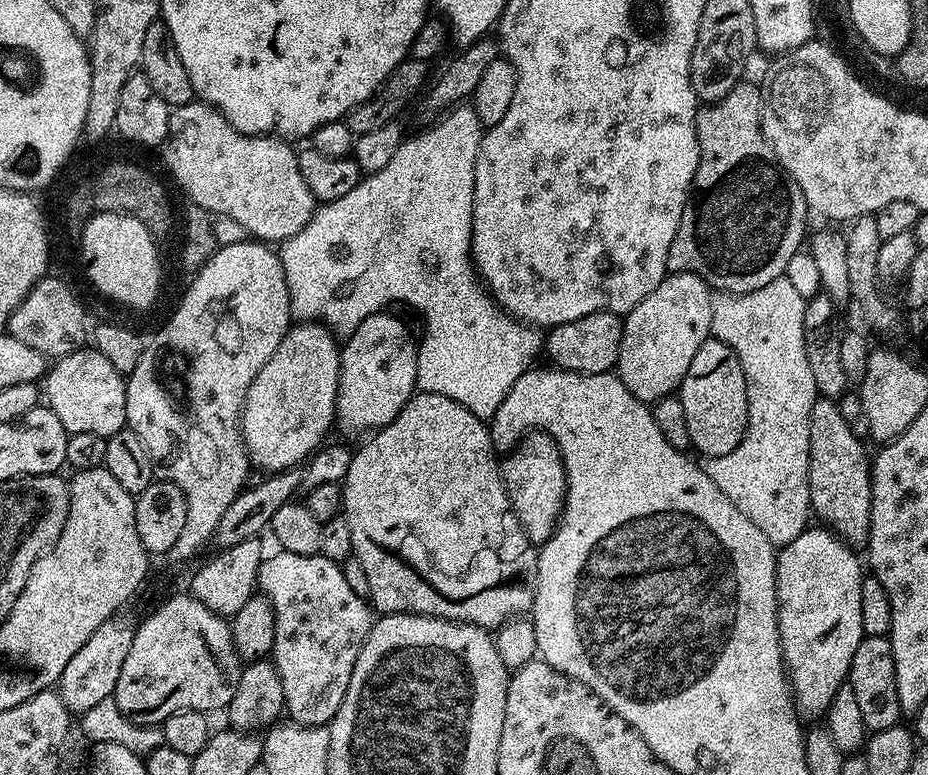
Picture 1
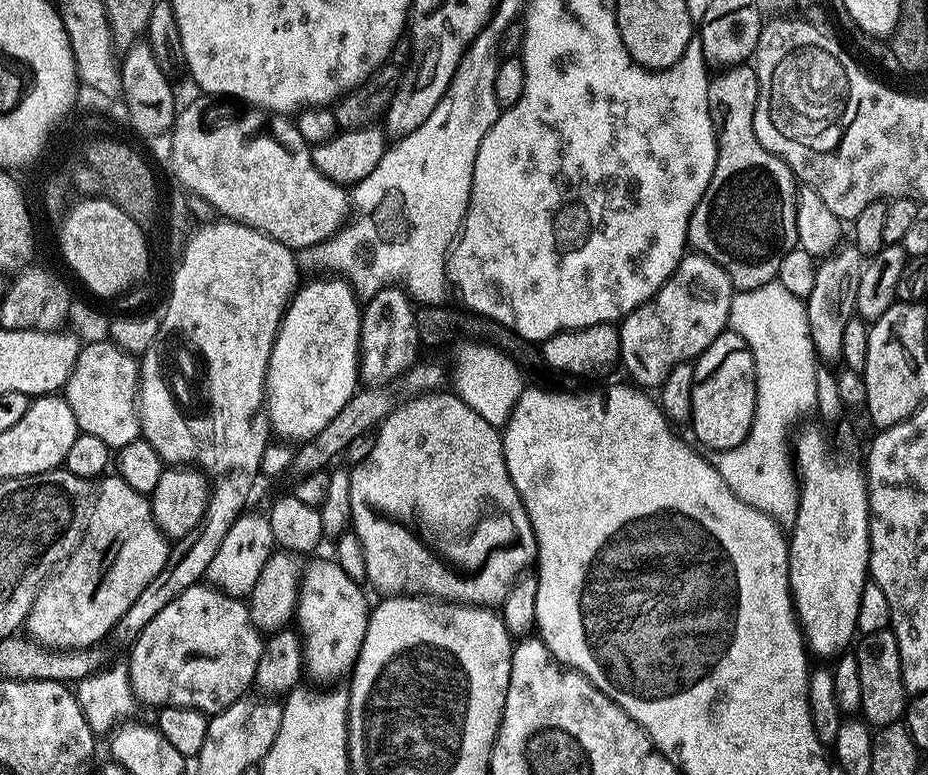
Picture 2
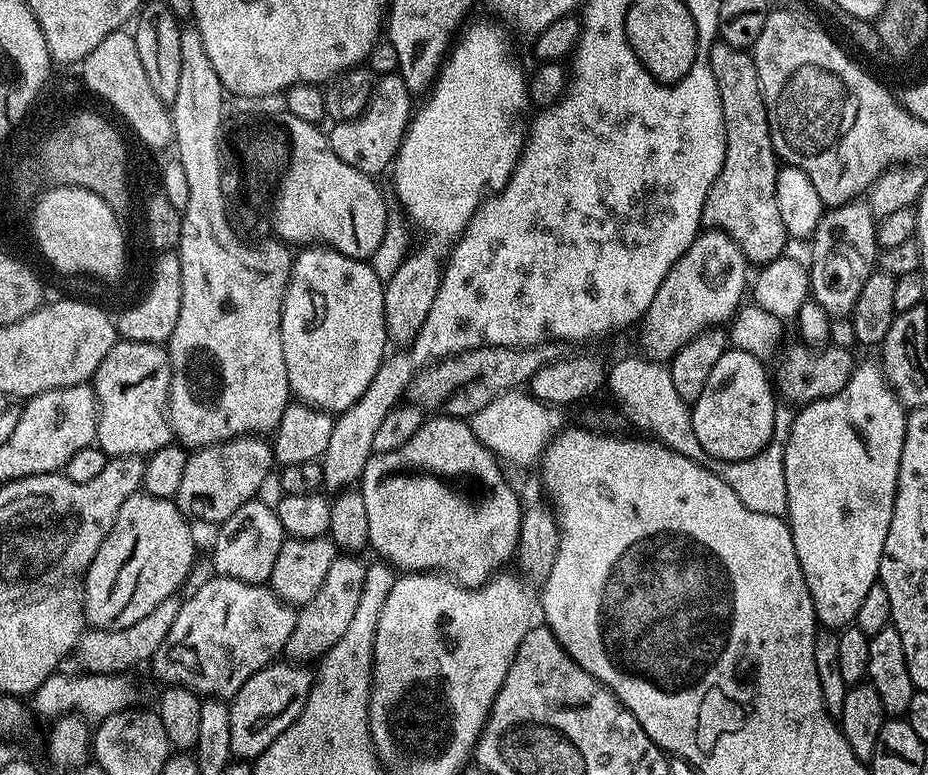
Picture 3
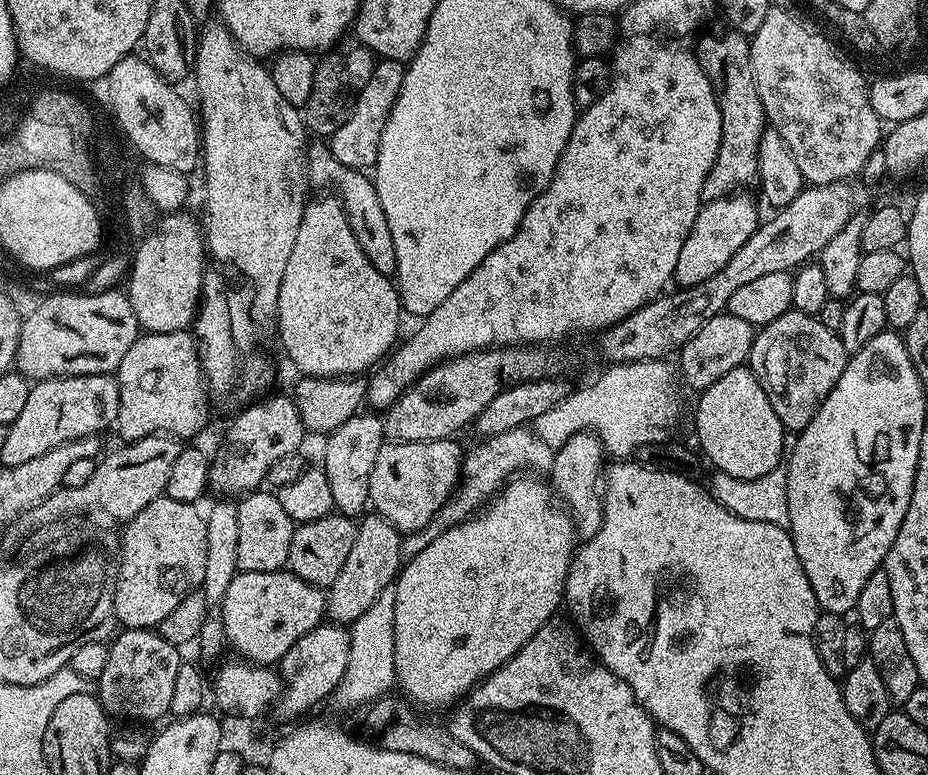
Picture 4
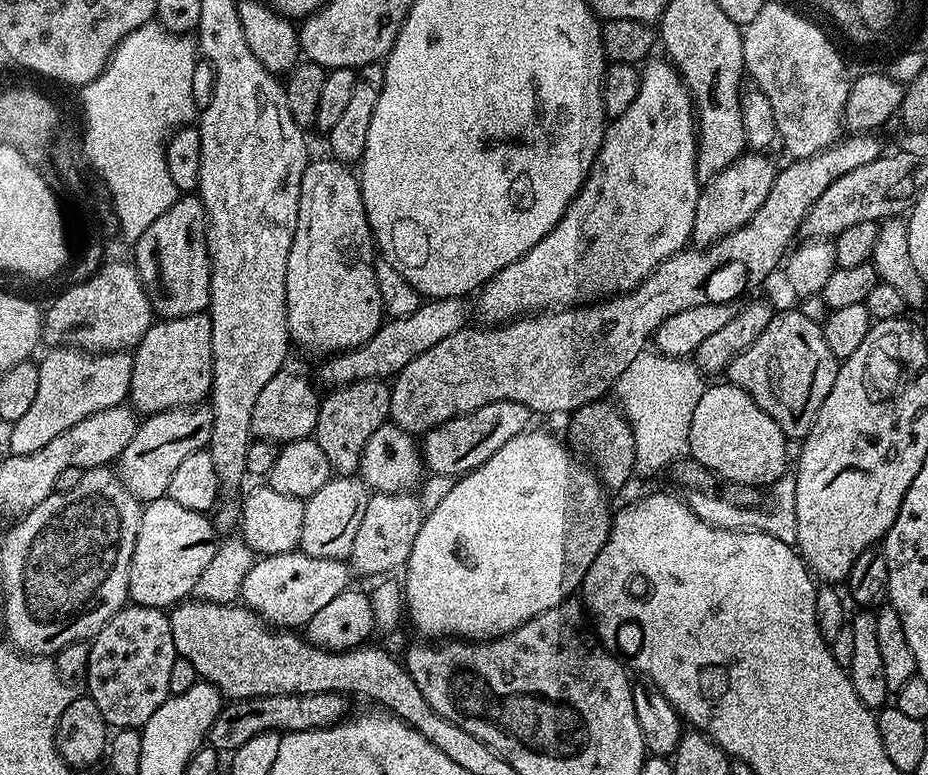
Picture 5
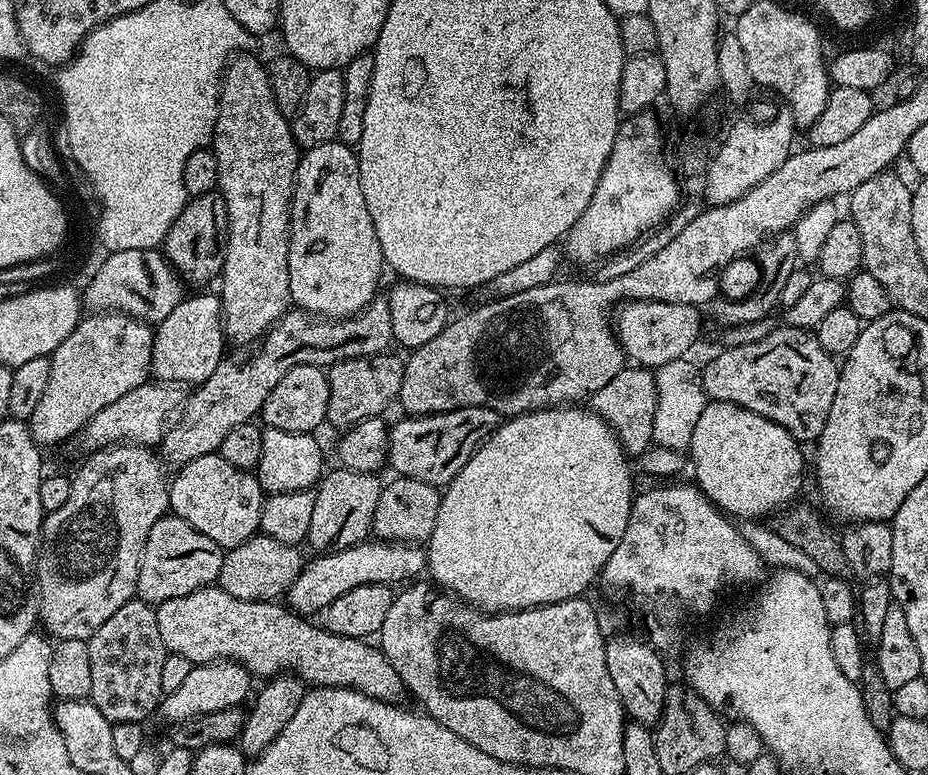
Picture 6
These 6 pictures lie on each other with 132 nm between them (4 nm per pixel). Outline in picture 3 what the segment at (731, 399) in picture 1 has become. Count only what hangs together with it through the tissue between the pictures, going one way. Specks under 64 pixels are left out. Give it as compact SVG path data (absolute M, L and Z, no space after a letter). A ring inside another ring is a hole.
M744 346L729 347L728 351L722 354L722 358L714 362L710 370L710 378L706 378L706 386L702 386L702 394L698 394L695 404L691 405L694 434L702 444L702 449L712 460L738 462L754 458L770 443L776 433L774 418L778 407L778 396L774 391L769 369L767 372L763 362L752 352L755 351Z

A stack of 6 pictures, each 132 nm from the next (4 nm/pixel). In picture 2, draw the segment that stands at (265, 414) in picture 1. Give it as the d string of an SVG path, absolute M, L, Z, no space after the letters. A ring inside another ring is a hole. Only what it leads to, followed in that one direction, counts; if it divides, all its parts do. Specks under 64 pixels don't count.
M344 278L301 283L288 309L268 363L266 415L277 437L307 442L350 402L362 380L360 371L360 318L362 304L356 289Z

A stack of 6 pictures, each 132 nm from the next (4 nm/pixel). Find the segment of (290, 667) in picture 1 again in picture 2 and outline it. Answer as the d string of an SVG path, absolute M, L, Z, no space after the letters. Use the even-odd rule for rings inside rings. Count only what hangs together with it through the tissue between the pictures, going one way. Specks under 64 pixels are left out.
M335 559L316 560L303 574L300 603L296 605L295 623L304 641L307 671L320 678L347 673L356 663L362 638L366 634L370 604L364 601L361 585L342 571Z

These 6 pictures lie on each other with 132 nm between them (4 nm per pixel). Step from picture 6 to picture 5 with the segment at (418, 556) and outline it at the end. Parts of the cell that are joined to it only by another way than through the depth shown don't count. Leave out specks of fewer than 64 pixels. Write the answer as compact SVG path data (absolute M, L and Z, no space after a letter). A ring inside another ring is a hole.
M299 550L268 556L253 563L239 599L243 607L255 613L265 625L276 630L300 630L308 625L314 614L318 614L318 610L349 587L348 576L349 565L341 560L311 559Z

